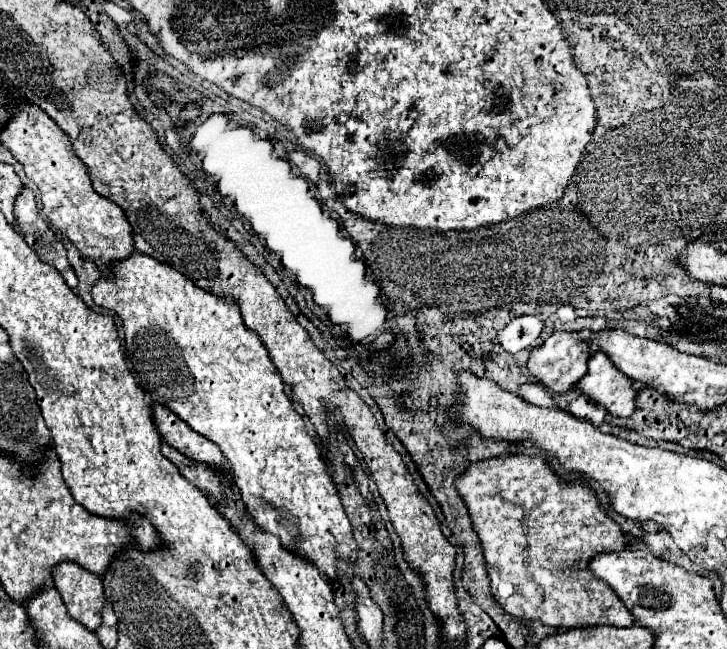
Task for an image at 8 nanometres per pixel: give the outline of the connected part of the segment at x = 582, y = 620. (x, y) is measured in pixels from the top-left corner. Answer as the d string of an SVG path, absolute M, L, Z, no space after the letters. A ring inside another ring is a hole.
M526 455L476 461L468 471L456 477L454 487L468 507L472 529L478 531L478 537L482 539L490 591L504 611L520 619L540 619L544 625L560 629L582 629L594 625L630 627L634 623L630 611L616 593L586 571L588 561L596 553L620 551L626 547L622 529L600 509L592 489L584 487L580 481L560 481L540 457Z

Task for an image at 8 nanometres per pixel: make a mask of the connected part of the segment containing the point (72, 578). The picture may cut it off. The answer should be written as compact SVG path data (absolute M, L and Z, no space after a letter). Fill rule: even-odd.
M60 563L52 569L52 575L54 587L62 595L68 615L82 623L88 631L96 631L102 623L102 579L76 563Z

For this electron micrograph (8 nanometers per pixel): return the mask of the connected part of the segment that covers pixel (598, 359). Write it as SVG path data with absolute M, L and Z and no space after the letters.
M596 351L588 359L588 373L578 381L578 389L584 395L588 395L596 405L602 405L612 417L630 417L634 413L636 391L634 391L632 385L634 383L630 379L626 379L620 371L616 371L616 367L610 363L610 359L602 351Z

